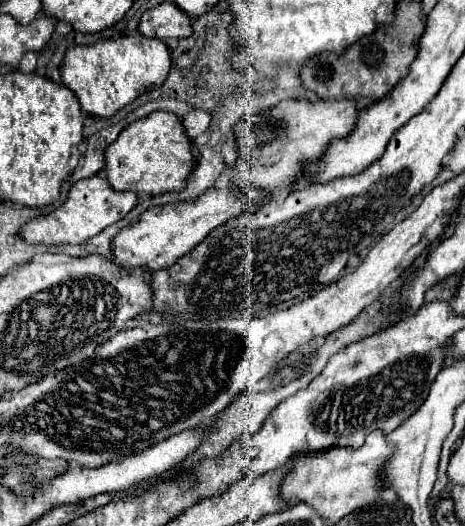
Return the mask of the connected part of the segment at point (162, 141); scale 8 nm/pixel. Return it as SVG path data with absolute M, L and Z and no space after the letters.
M154 112L146 118L132 122L120 136L106 148L104 172L108 184L116 192L136 194L162 194L186 186L192 162L192 144L186 138L182 122L170 112Z

